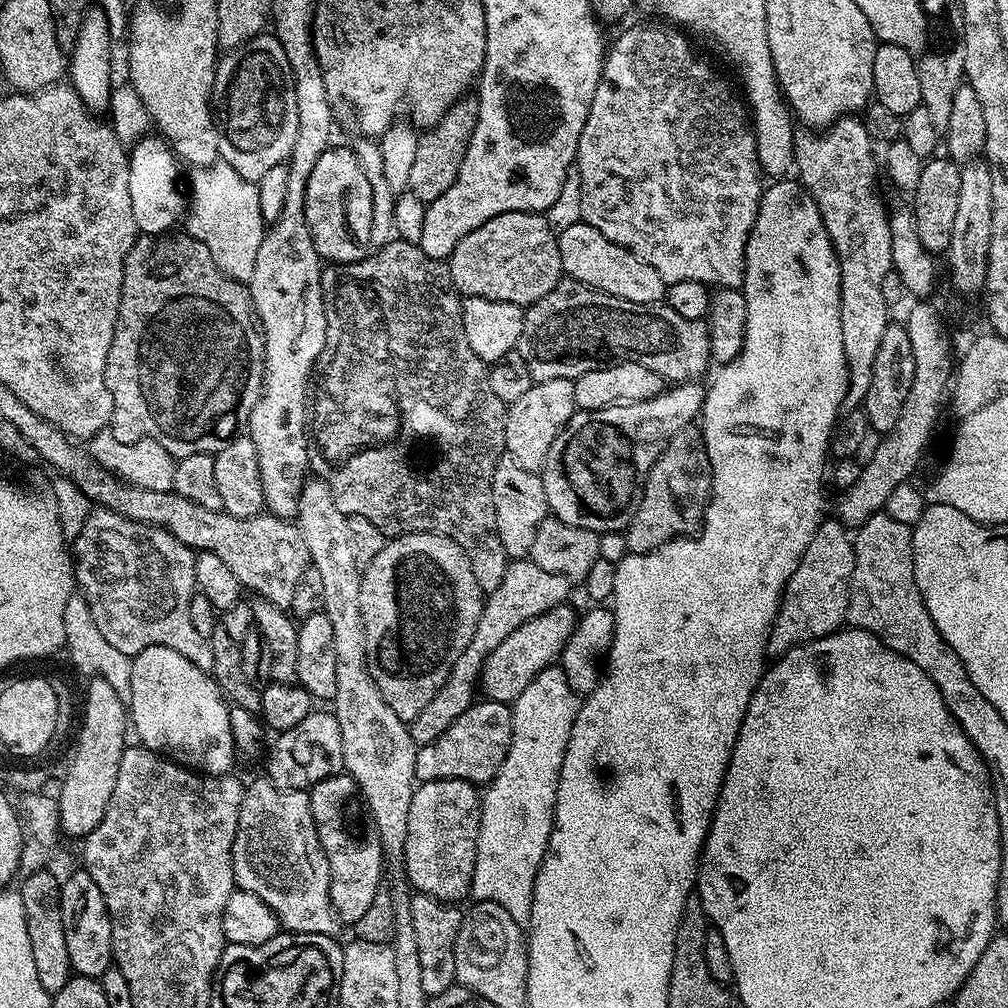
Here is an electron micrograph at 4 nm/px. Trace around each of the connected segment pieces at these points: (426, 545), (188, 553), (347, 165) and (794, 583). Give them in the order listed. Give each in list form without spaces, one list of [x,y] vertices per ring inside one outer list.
[[[405,532],[402,536],[389,539],[384,548],[378,550],[375,558],[369,564],[363,565],[358,590],[358,610],[362,610],[362,630],[366,638],[366,662],[382,698],[386,698],[386,706],[390,706],[390,710],[394,710],[394,714],[398,714],[398,718],[402,718],[406,722],[418,718],[419,712],[430,703],[430,698],[434,698],[434,694],[438,694],[438,690],[442,690],[446,678],[450,678],[450,674],[454,670],[454,662],[458,662],[462,650],[466,650],[466,646],[470,646],[470,638],[474,638],[474,630],[478,630],[478,618],[484,609],[485,599],[485,593],[480,590],[464,551],[450,537],[437,532]]]
[[[97,507],[89,511],[84,525],[74,541],[74,584],[79,595],[86,598],[94,626],[102,630],[102,638],[122,650],[129,658],[150,646],[166,646],[178,650],[182,658],[190,658],[194,666],[211,673],[214,654],[208,645],[208,637],[198,634],[190,622],[190,598],[195,594],[194,562],[196,552],[156,524],[143,524],[123,516],[110,508]]]
[[[351,147],[328,148],[318,158],[310,182],[306,184],[306,222],[314,238],[321,261],[332,264],[352,264],[358,258],[356,244],[368,244],[371,226],[370,182],[356,164],[356,154]]]
[[[825,519],[816,537],[801,553],[800,564],[792,569],[781,593],[775,622],[768,632],[768,652],[783,654],[800,644],[837,631],[848,615],[848,582],[854,570],[854,544],[836,520]]]

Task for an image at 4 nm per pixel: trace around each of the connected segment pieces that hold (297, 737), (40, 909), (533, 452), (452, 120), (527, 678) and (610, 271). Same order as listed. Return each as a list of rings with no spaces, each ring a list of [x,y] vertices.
[[[313,710],[298,726],[279,733],[276,741],[266,752],[268,758],[267,779],[282,790],[308,790],[313,784],[331,776],[339,776],[344,772],[342,758],[342,730],[338,730],[338,722],[331,711]]]
[[[32,872],[18,888],[22,906],[26,910],[26,926],[30,934],[30,950],[34,950],[34,966],[38,969],[38,982],[50,994],[62,990],[66,982],[74,975],[70,966],[70,954],[66,954],[66,934],[62,930],[60,913],[60,886],[52,872]]]
[[[554,378],[541,384],[533,382],[530,390],[518,398],[518,402],[507,405],[504,413],[504,446],[507,455],[513,456],[526,470],[539,473],[550,454],[550,446],[554,446],[554,438],[558,438],[576,411],[571,380]]]
[[[469,94],[454,105],[435,126],[421,135],[418,155],[410,170],[408,191],[418,194],[424,204],[433,204],[438,198],[442,198],[442,194],[446,194],[446,190],[450,190],[450,186],[454,186],[454,178],[458,178],[458,170],[462,170],[462,158],[466,158],[466,150],[478,122],[479,109],[479,99]]]
[[[565,602],[546,610],[546,614],[538,614],[530,618],[530,622],[522,622],[514,634],[506,634],[506,639],[486,658],[480,671],[479,691],[489,700],[497,700],[511,705],[513,700],[530,686],[530,682],[542,670],[553,667],[564,652],[566,642],[570,642],[570,634],[574,634],[574,626],[578,612]]]
[[[581,222],[558,233],[556,241],[567,279],[577,280],[626,302],[659,304],[665,299],[666,285],[658,270],[654,270],[654,266],[646,266],[646,262],[630,254],[630,250],[610,242],[602,230],[594,230],[594,226]]]

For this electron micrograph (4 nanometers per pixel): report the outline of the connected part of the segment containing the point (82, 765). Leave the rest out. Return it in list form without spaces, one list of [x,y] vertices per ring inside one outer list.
[[[92,684],[87,724],[84,726],[83,740],[80,743],[80,759],[76,760],[77,769],[65,785],[64,792],[64,824],[71,829],[72,835],[76,838],[88,836],[106,814],[114,782],[118,782],[118,762],[122,762],[122,754],[126,747],[124,731],[129,731],[129,720],[129,709],[120,711],[120,703],[116,701],[108,685]]]

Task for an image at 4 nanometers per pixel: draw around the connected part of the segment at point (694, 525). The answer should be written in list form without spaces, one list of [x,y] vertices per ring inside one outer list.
[[[696,426],[683,428],[670,438],[666,450],[662,450],[644,479],[640,501],[626,529],[629,553],[649,552],[667,540],[691,537],[699,529],[704,508],[711,497],[712,467],[704,445],[704,434]]]

